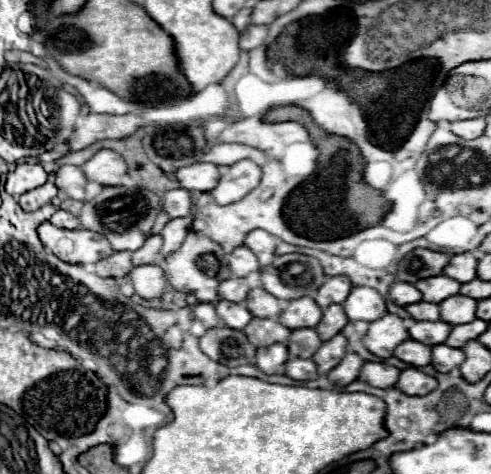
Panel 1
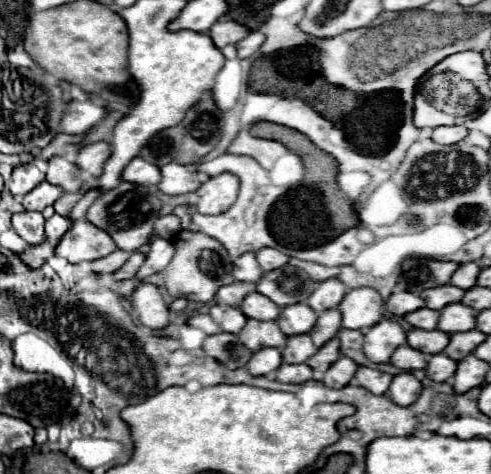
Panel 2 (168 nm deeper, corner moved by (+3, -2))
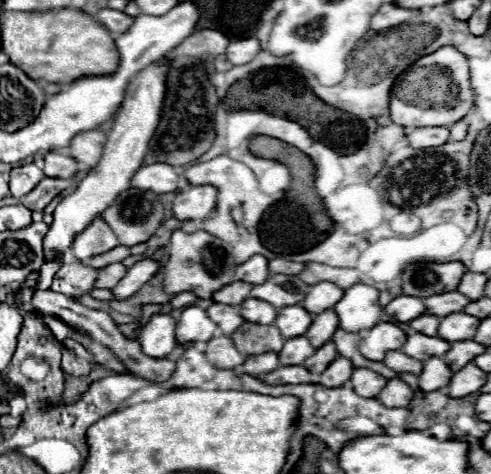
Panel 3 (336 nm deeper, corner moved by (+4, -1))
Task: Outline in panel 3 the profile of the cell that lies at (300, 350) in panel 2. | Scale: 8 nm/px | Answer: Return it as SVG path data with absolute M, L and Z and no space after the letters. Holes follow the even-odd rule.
M304 335L286 339L284 349L278 353L280 365L300 365L300 363L304 363L304 359L308 359L314 351L316 351L316 349L310 345L310 341L308 341Z

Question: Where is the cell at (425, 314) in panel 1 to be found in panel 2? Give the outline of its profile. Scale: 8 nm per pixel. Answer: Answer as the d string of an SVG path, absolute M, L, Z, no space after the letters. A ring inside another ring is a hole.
M419 308L419 310L411 312L411 314L407 314L405 320L407 320L413 328L435 330L435 328L437 328L437 320L439 320L439 312L433 312L431 308Z

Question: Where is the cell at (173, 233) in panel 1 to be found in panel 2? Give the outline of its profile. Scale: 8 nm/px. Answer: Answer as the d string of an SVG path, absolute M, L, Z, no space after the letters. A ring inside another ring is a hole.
M155 238L151 242L151 250L143 262L143 266L137 270L137 280L145 280L151 274L157 274L167 268L169 260L173 258L173 242L165 238Z

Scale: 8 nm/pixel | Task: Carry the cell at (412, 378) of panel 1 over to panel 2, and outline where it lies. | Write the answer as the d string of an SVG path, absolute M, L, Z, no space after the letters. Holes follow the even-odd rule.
M401 372L397 376L393 376L393 382L387 390L387 396L401 406L409 406L413 404L421 394L421 382L409 374L409 372Z

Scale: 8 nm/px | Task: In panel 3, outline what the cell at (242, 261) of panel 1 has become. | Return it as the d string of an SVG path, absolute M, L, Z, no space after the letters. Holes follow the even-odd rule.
M252 255L248 261L244 261L242 265L236 267L236 279L258 285L264 283L264 279L268 279L270 271L268 271L268 259L264 255Z

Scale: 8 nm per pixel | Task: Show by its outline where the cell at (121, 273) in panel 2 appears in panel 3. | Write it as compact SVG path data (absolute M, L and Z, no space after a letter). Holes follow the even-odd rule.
M112 263L104 269L100 269L100 277L96 281L96 287L106 287L106 289L112 289L116 287L116 283L126 275L128 267L124 263Z

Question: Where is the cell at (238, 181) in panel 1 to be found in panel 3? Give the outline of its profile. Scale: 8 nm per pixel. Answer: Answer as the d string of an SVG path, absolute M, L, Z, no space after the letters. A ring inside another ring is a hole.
M184 185L174 199L178 219L206 219L216 207L218 189L212 185Z

